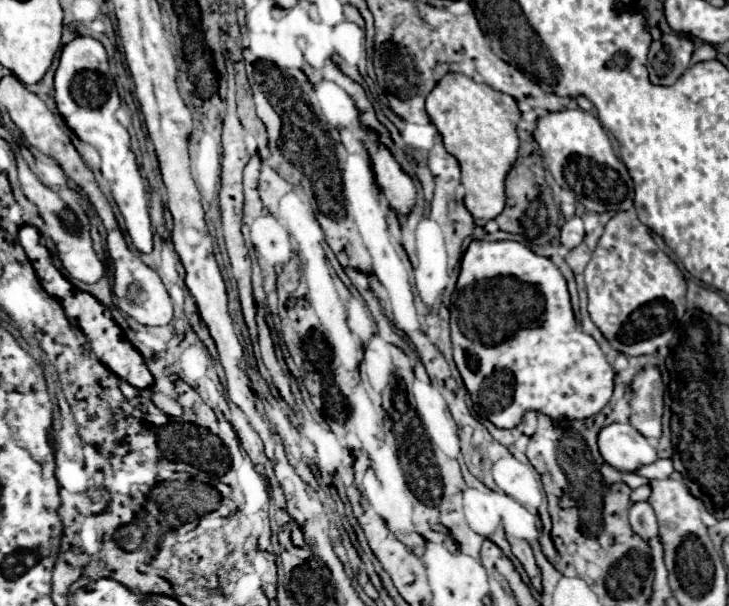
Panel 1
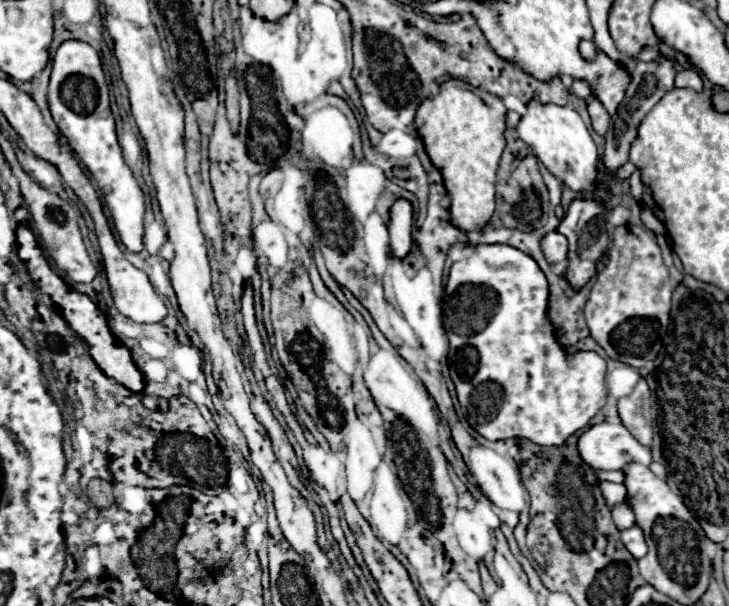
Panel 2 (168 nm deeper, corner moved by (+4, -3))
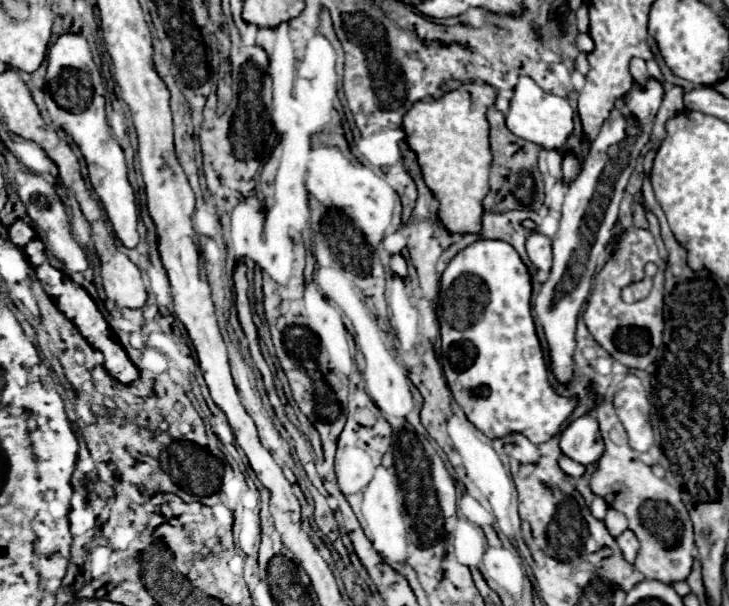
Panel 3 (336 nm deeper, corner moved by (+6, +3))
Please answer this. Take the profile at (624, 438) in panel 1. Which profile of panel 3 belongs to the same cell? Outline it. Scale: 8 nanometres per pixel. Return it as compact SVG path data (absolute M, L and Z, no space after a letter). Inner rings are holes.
M587 414L573 420L559 436L559 448L565 456L579 464L591 464L601 458L603 444L595 416Z

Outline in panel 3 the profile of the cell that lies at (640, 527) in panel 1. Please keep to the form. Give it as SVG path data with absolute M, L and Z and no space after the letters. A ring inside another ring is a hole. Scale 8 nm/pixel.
M625 530L625 532L617 538L617 544L619 544L621 552L623 552L623 558L625 558L629 564L633 564L633 562L635 562L635 556L637 556L637 548L639 548L637 538L633 536L633 532Z

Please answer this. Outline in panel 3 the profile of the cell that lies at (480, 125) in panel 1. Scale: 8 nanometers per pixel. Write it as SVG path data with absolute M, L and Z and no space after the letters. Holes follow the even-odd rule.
M465 84L465 88L459 88L455 92L449 92L445 94L443 98L439 100L433 100L433 102L415 102L411 106L411 110L403 116L403 132L405 132L405 140L407 140L407 146L415 152L417 156L417 162L421 166L421 172L423 172L423 180L427 184L427 188L433 192L433 196L439 200L439 220L441 224L451 232L451 234L477 234L481 230L481 216L483 216L483 198L485 194L489 192L489 164L491 164L491 152L489 152L489 122L485 120L485 112L489 106L493 106L495 102L495 90L489 86L489 84Z

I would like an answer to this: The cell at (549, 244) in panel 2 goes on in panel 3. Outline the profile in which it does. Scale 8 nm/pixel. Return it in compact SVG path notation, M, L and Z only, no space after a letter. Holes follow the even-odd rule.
M531 232L527 236L525 248L527 248L527 256L533 262L533 266L537 270L549 272L551 258L553 258L551 256L551 238L547 238L545 234L539 234L539 232Z

